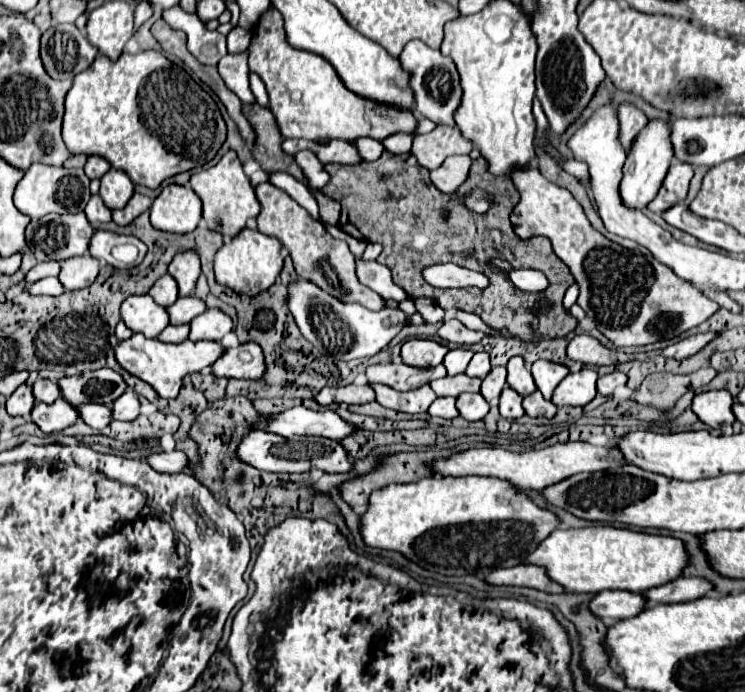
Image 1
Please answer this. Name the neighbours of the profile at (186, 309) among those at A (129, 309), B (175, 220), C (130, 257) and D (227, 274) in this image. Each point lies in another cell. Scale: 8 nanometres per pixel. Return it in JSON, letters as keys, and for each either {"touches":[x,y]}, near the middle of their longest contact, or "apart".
{"A":{"touches":[168,315]},"B":"apart","C":"apart","D":"apart"}

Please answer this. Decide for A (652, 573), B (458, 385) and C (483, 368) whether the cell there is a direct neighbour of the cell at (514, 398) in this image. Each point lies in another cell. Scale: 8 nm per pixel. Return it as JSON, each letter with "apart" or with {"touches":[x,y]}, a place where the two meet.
{"A":"apart","B":"apart","C":"apart"}

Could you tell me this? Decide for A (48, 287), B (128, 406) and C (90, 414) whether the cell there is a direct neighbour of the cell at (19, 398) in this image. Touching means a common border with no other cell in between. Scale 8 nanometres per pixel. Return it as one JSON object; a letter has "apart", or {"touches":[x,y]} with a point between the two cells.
{"A":"apart","B":"apart","C":"apart"}

